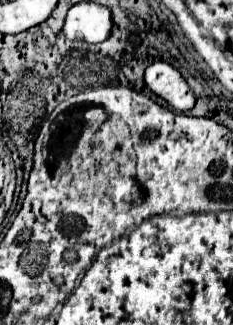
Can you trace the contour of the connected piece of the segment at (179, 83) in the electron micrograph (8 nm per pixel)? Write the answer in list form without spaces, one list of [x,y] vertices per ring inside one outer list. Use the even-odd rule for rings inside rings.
[[[154,62],[146,68],[146,86],[160,98],[164,98],[174,110],[186,112],[194,108],[196,96],[186,84],[182,74],[168,62]]]

